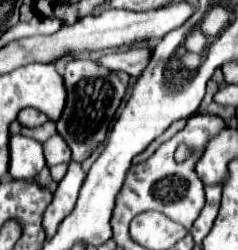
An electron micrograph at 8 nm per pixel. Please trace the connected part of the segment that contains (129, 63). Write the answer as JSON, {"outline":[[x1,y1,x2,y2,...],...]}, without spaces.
{"outline":[[146,47,128,49,128,51,112,51,102,55,98,63,104,63,108,69,122,69,130,73,134,79,138,79,138,75,142,75,142,71,146,69,146,63,150,61,150,55,152,51]]}

